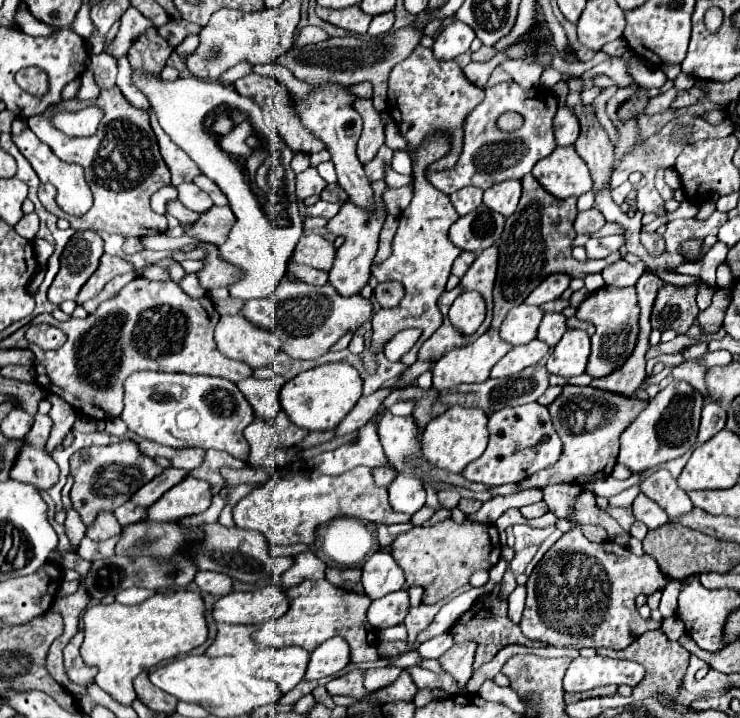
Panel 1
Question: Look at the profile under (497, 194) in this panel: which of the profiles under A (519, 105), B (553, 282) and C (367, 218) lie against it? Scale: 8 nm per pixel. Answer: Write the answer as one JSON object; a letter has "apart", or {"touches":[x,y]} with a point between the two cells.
{"A":{"touches":[502,181]},"B":"apart","C":"apart"}

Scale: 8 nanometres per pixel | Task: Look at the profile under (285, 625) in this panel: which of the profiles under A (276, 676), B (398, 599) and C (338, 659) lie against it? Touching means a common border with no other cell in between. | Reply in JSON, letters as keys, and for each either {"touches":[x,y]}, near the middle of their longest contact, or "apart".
{"A":{"touches":[297,646]},"B":{"touches":[367,618]},"C":{"touches":[334,637]}}

